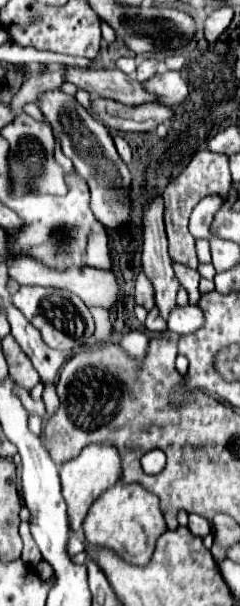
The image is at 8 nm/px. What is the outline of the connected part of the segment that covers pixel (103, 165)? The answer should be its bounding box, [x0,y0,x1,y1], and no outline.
[36,89,132,229]

